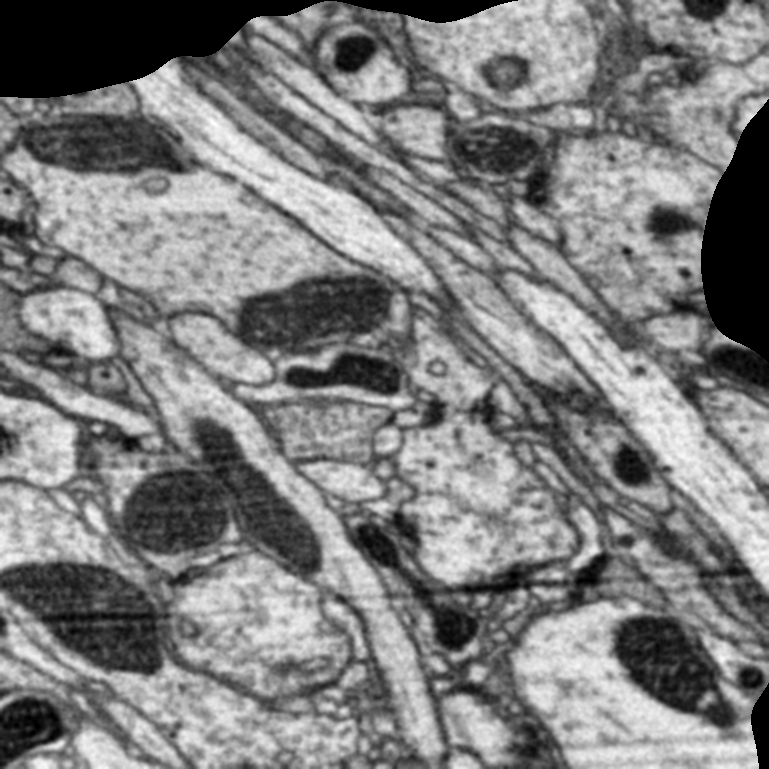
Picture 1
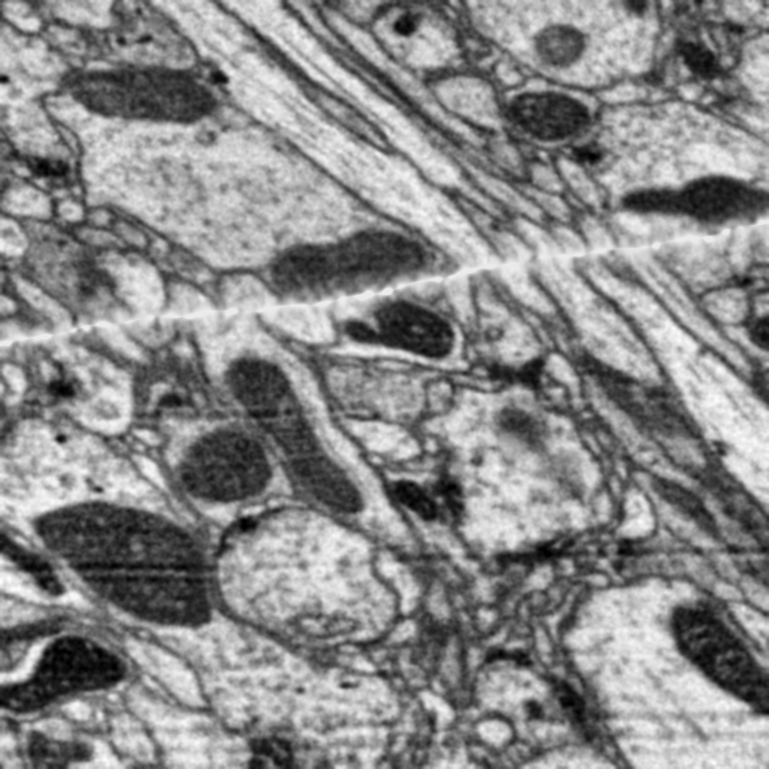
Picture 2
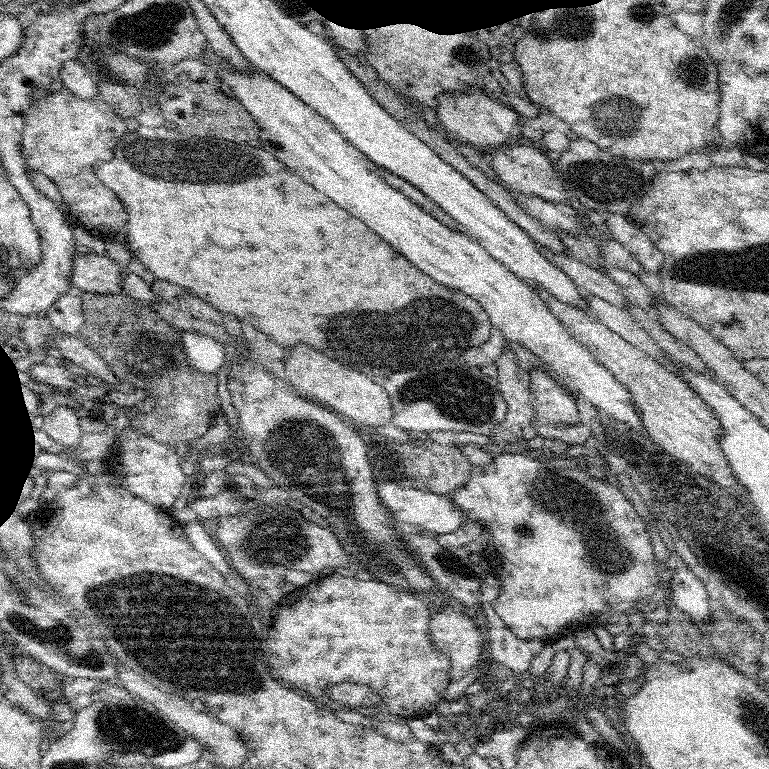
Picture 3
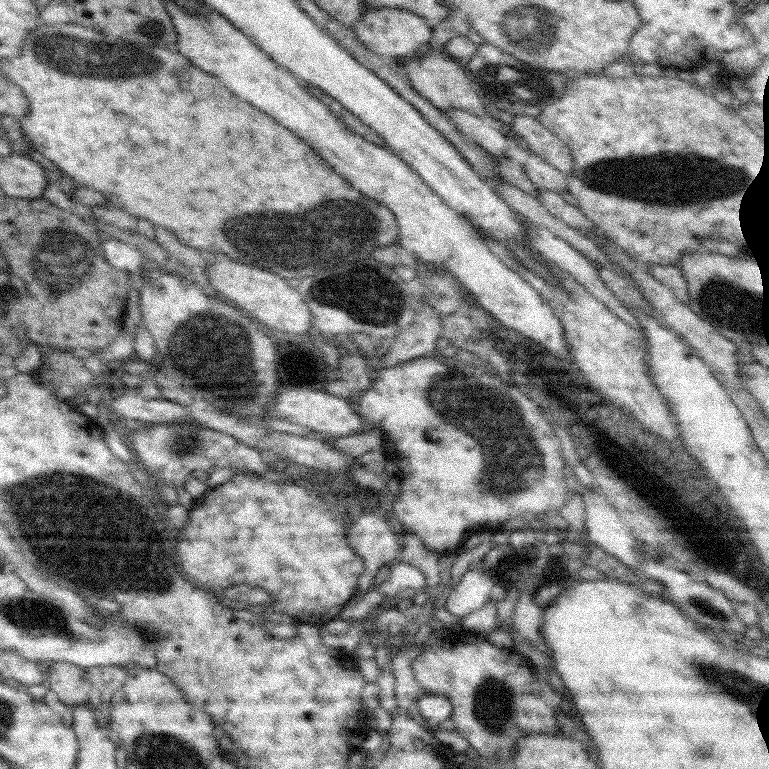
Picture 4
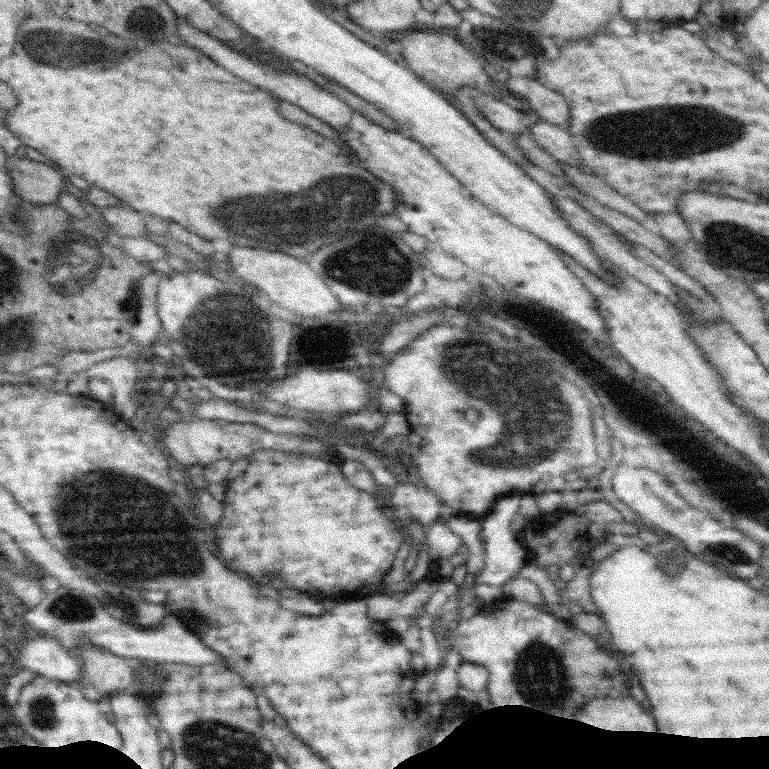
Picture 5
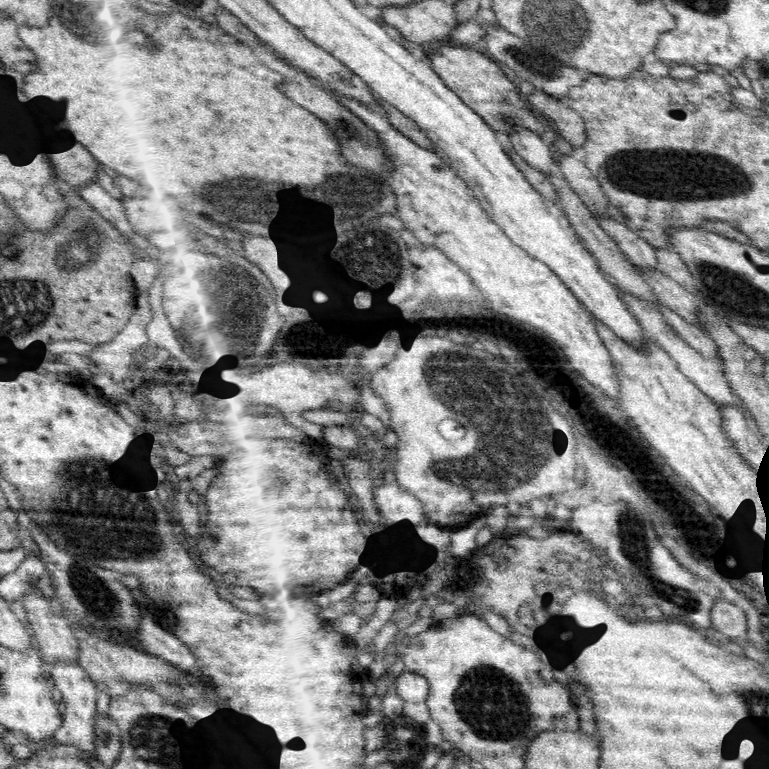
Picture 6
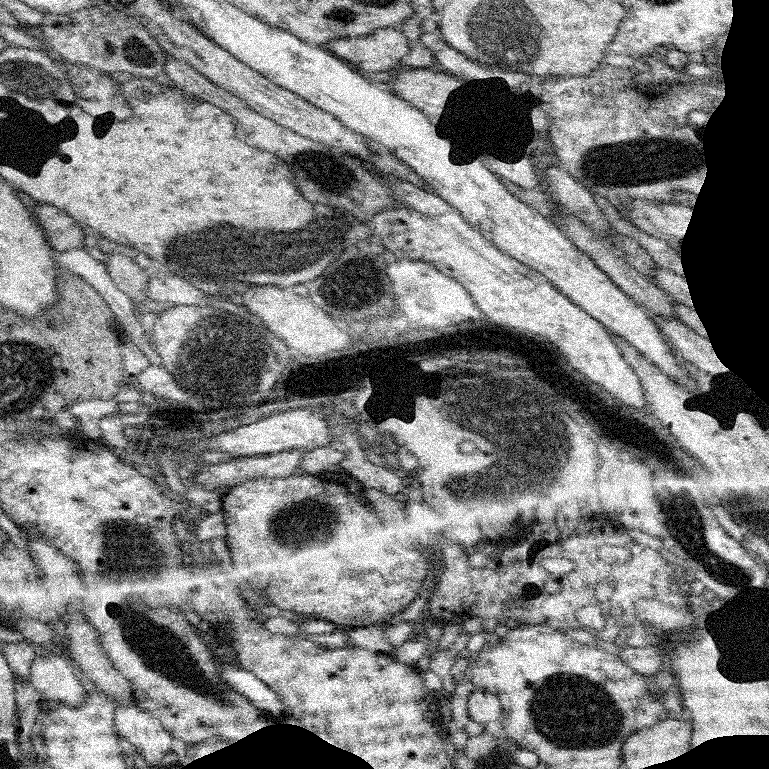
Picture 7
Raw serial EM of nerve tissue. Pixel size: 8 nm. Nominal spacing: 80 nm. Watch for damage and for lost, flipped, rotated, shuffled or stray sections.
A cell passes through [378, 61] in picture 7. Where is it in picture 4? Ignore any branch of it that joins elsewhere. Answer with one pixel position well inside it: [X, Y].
[386, 31]

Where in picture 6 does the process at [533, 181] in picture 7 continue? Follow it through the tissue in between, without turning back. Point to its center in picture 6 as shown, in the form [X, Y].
[526, 144]

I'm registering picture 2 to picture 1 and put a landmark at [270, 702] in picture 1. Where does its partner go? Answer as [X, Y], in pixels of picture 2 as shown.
[311, 657]

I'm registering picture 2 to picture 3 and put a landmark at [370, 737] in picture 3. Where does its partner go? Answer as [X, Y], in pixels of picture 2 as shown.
[322, 668]

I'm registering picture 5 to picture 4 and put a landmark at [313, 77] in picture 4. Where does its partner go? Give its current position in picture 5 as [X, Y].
[308, 54]

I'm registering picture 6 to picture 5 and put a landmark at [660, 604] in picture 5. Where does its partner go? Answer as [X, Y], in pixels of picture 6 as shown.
[613, 639]

